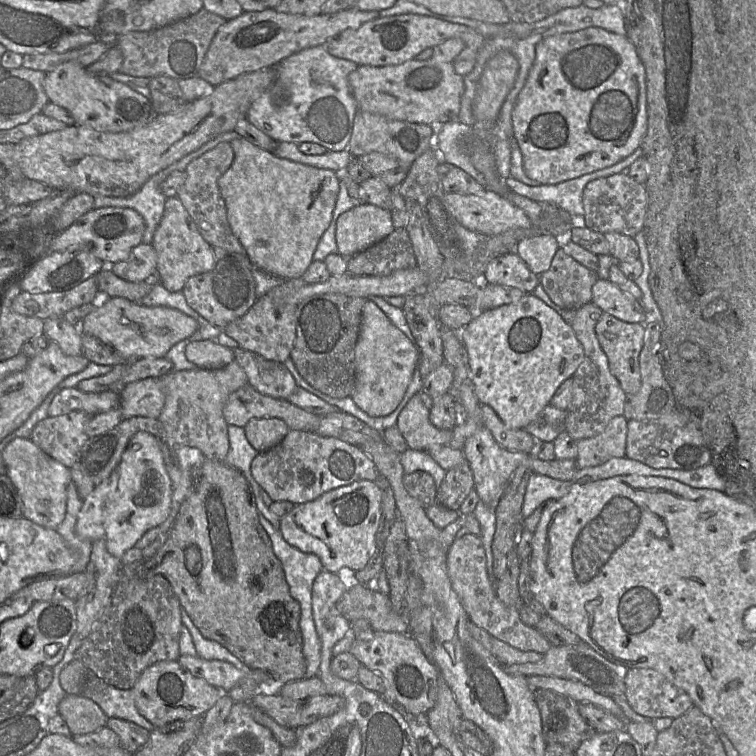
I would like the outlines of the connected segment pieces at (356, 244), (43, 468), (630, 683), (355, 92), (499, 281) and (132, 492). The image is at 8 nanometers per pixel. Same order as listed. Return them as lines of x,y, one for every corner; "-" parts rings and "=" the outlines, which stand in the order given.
360,203
337,219
338,253
345,258
352,257
383,240
394,229
391,211
=
15,438
3,450
6,475
16,487
23,504
23,517
56,530
66,514
67,487
72,482
70,469
56,461
30,439
=
628,669
625,694
629,706
650,720
676,719
693,706
688,694
653,669
=
411,59
399,65
383,67
359,66
348,75
348,83
358,110
378,114
391,120
431,125
445,124
456,119
461,98
464,93
463,76
454,71
453,63
439,62
435,59
=
509,252
488,263
482,283
516,288
525,294
531,294
540,281
539,276
515,252
=
136,432
117,468
84,499
75,532
78,537
91,542
104,541
108,552
120,560
148,530
168,518
172,493
172,481
159,439
149,432

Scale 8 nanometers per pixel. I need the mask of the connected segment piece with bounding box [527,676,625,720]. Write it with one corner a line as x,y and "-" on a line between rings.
530,676
527,677
527,682
532,689
551,690
572,698
578,703
594,704
614,716
625,720
623,711
614,702
612,697
599,694
581,682
549,676

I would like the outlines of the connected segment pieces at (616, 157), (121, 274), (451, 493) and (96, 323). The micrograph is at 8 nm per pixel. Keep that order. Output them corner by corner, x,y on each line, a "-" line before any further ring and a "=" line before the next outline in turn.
589,27
576,32
549,36
536,45
535,52
533,67
512,110
513,138
521,150
523,167
530,178
543,184
557,184
612,166
640,148
647,131
646,73
634,44
627,36
603,28
=
139,244
128,259
109,264
109,269
119,278
129,282
151,280
157,272
157,254
151,244
=
464,460
446,471
437,489
436,503
449,510
457,511
473,488
473,474
468,462
=
122,297
103,298
81,322
80,331
95,336
129,361
162,358
178,342
198,329
198,322
183,312
164,306
147,307

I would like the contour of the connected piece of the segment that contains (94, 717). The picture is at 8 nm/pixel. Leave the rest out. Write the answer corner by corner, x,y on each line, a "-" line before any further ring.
66,694
58,712
73,736
93,733
105,727
108,719
95,702
81,695

